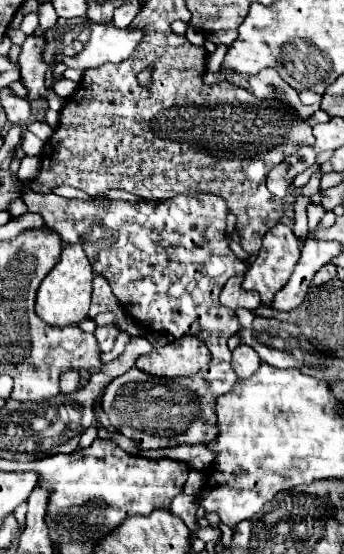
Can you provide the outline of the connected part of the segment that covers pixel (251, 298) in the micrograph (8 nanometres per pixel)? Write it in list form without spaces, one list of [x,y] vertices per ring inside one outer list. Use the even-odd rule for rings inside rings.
[[[233,276],[233,278],[227,280],[227,284],[221,292],[221,304],[227,306],[229,310],[247,308],[247,310],[253,312],[261,306],[261,298],[255,290],[243,290],[241,282],[243,282],[241,276]]]

